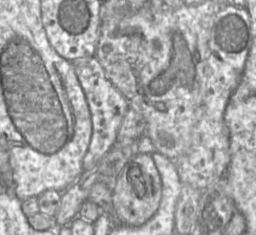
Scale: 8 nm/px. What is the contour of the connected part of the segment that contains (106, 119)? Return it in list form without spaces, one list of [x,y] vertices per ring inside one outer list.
[[[96,56],[71,61],[89,106],[92,121],[92,135],[88,150],[83,158],[83,169],[92,168],[115,143],[123,118],[129,108],[123,94],[107,79]]]

